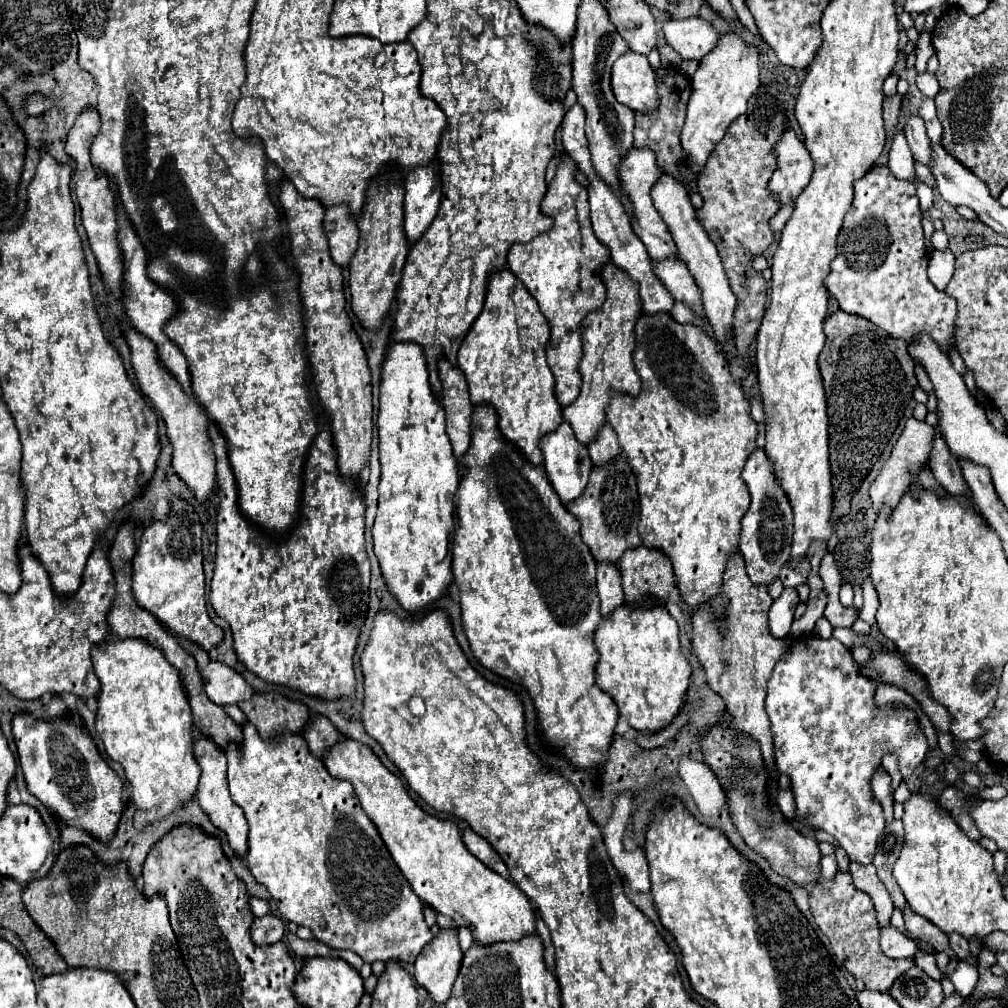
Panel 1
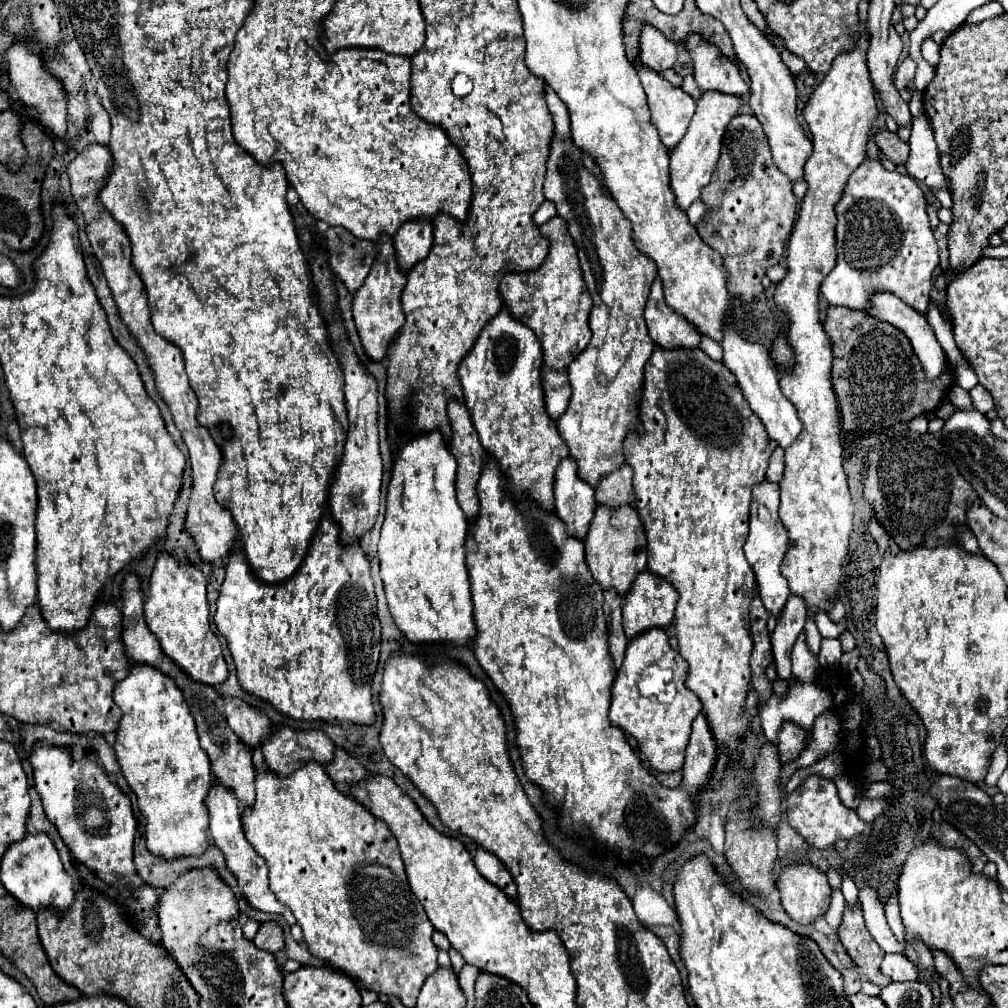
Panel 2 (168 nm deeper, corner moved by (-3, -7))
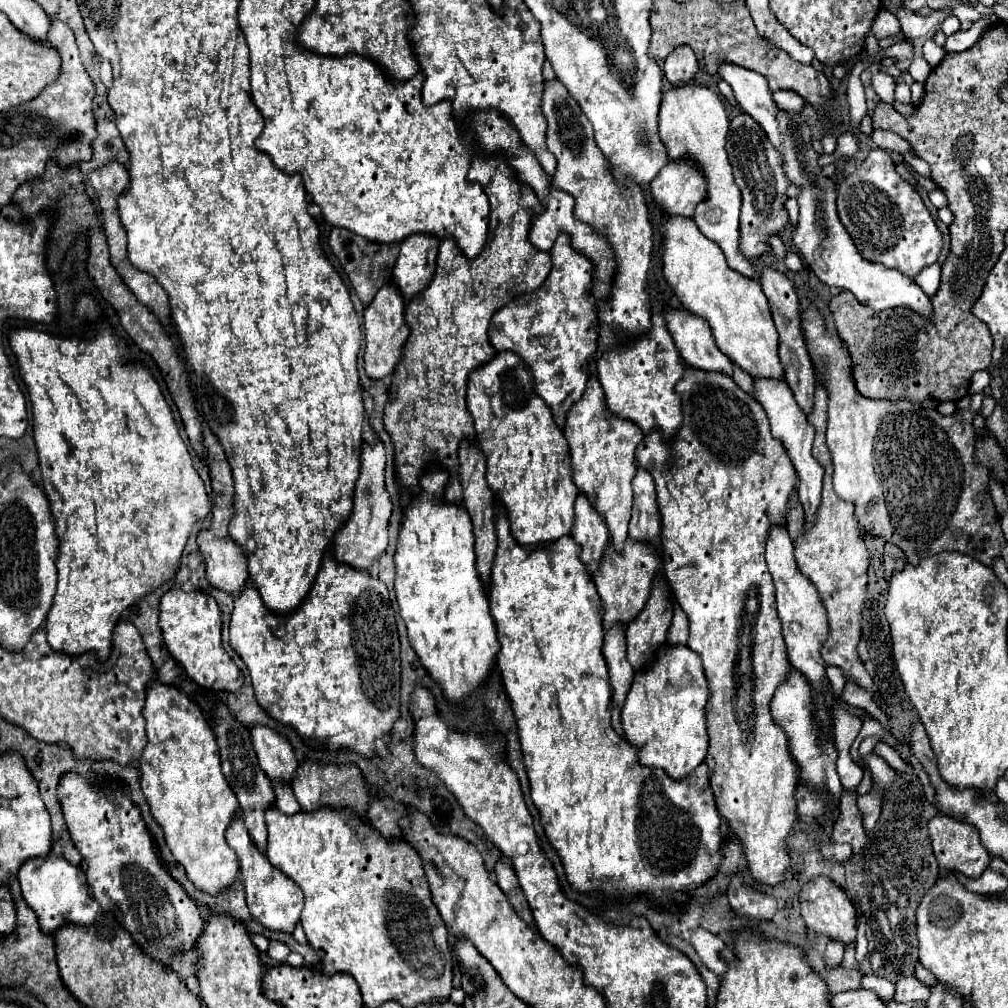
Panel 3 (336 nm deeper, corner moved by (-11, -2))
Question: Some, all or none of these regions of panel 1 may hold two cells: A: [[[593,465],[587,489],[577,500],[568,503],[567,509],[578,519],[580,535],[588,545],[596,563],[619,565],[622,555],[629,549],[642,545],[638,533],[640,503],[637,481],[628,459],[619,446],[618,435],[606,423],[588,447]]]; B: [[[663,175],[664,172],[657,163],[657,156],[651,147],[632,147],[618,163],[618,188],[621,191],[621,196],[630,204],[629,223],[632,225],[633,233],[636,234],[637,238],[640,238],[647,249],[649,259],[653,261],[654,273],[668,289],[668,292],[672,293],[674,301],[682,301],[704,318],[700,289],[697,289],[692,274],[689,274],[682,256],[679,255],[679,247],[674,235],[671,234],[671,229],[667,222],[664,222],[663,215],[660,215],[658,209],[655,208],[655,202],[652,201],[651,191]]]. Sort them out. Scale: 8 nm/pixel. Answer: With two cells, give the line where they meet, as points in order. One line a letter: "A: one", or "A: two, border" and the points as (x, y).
A: two, border (621, 451), (616, 457), (605, 464), (593, 467)
B: two, border (681, 260), (667, 259), (653, 262)

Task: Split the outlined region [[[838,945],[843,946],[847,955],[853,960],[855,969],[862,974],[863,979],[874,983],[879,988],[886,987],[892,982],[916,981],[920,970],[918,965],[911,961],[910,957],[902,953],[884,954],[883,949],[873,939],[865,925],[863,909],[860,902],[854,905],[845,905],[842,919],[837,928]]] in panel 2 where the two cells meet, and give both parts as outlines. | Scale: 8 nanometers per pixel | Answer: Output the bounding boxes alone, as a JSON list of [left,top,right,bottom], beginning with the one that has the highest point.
[[837,902,891,988],[880,953,920,982]]

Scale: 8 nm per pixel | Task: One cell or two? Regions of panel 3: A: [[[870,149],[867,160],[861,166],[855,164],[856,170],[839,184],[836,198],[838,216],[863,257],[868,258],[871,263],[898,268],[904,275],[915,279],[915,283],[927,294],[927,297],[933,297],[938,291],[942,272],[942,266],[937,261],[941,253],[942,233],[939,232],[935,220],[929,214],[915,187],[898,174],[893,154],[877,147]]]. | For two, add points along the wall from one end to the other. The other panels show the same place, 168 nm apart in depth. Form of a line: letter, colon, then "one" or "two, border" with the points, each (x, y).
A: two, border (937, 262), (934, 261), (924, 267), (914, 278)

